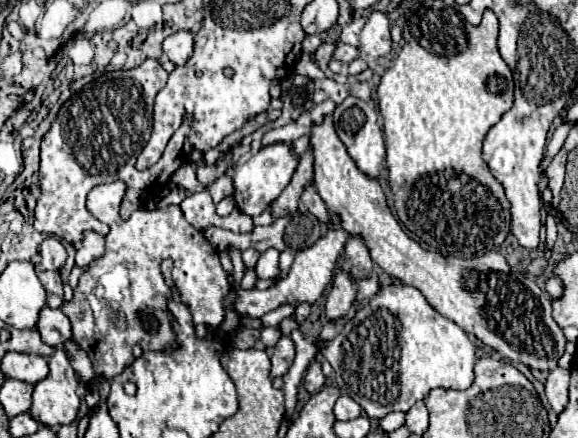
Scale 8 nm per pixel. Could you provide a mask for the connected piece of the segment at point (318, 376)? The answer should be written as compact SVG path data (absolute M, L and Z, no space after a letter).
M312 360L308 370L306 370L306 376L304 376L304 388L310 392L310 394L316 394L320 392L320 388L324 386L326 378L322 374L322 368L320 368L320 362L318 360Z

